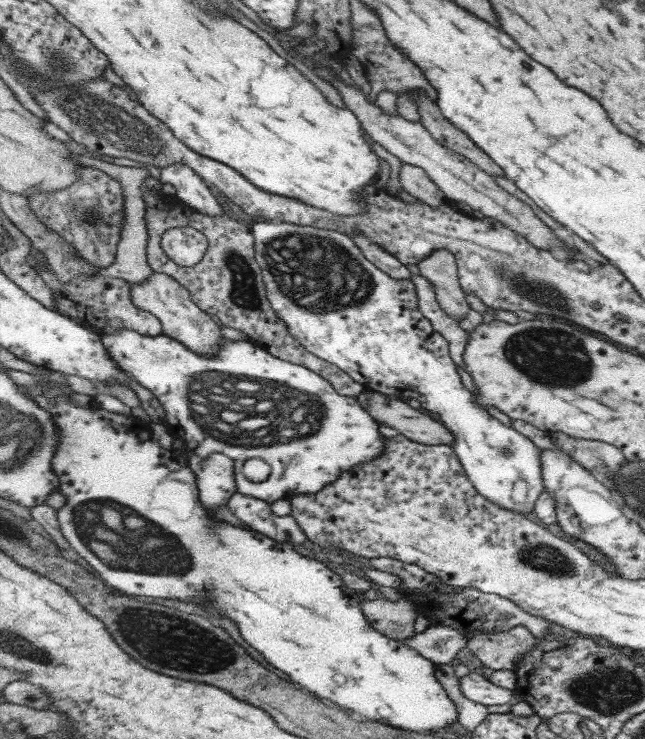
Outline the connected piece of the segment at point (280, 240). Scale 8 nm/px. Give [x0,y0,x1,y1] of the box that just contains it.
[252,219,546,513]

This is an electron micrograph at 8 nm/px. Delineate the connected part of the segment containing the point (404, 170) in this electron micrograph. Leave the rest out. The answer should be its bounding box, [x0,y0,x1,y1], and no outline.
[398,163,448,209]

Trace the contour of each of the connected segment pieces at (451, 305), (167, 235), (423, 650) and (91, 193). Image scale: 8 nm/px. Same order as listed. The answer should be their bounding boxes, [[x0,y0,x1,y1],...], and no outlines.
[[417,250,471,318],[162,228,208,266],[402,624,467,664],[28,167,125,269]]

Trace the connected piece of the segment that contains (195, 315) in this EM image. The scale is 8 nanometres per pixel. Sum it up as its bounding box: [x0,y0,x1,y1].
[132,272,225,358]

